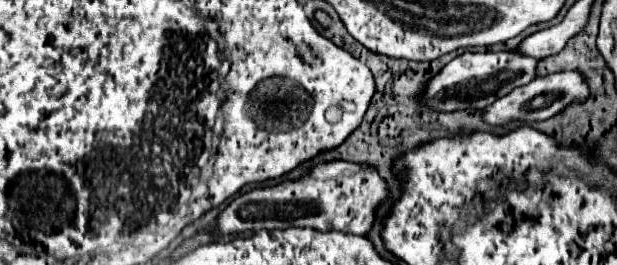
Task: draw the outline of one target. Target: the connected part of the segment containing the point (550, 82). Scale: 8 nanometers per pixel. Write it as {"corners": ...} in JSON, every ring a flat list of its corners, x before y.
{"corners":[[557,72,549,74,543,78,535,78,527,86,519,86,511,90,507,96,495,100,489,108,485,108,485,122,491,126,505,124,509,120,525,120,525,122,535,122,535,120,547,120,561,110,565,110,571,104,583,104,589,98,589,86,585,76,581,72]]}

